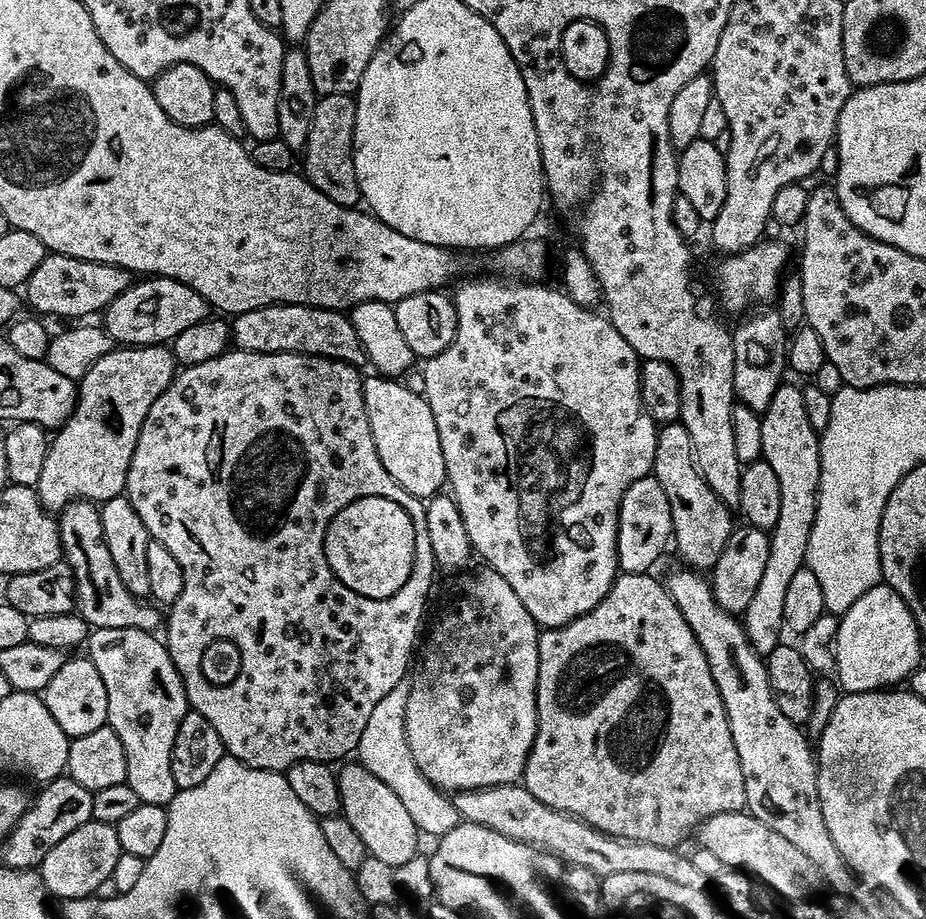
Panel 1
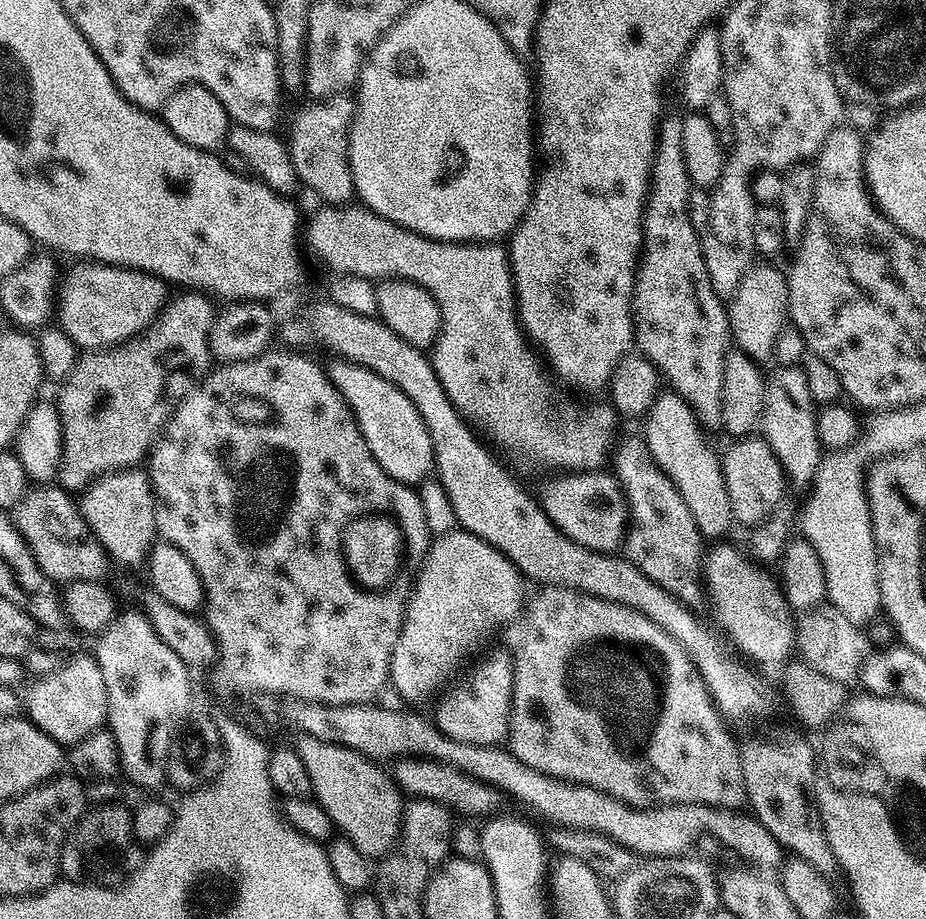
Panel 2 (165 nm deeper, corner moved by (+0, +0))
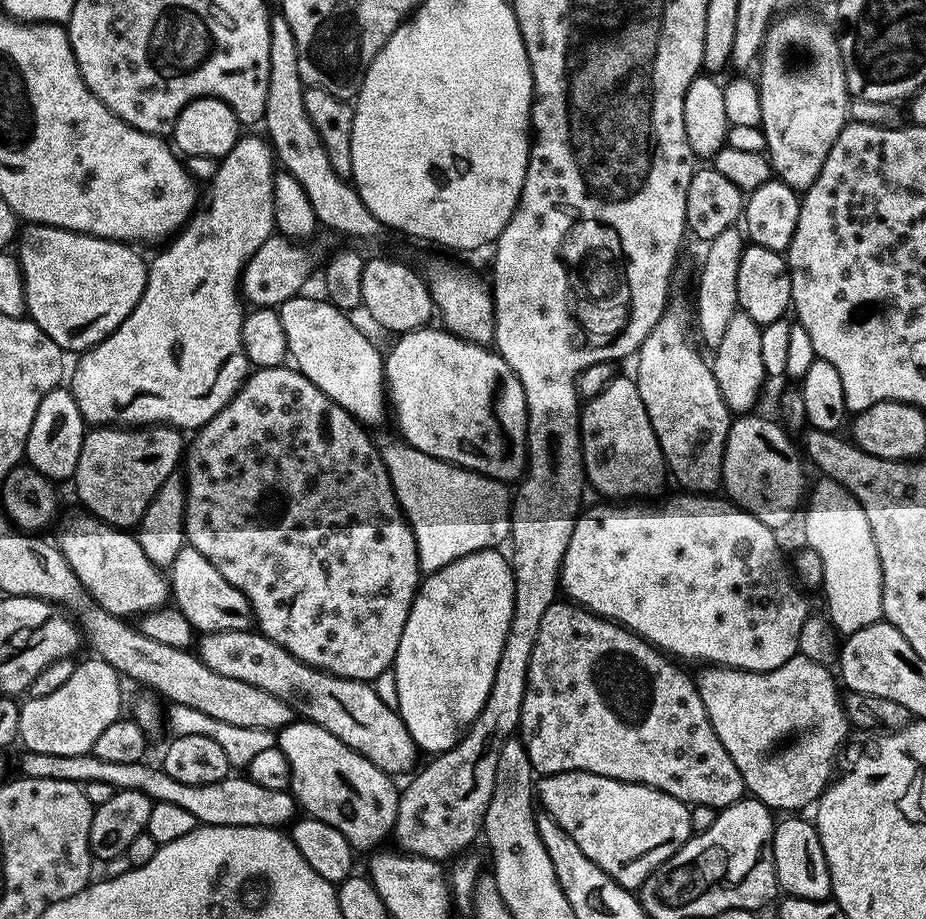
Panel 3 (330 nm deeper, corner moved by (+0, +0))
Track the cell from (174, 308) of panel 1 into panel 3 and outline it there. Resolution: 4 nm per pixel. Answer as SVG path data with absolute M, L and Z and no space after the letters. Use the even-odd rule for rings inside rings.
M25 223L15 237L14 255L20 262L24 279L27 315L47 336L54 338L65 353L88 351L105 340L132 313L146 290L148 266L145 257L140 257L135 250L131 243L122 240L107 240L101 236L88 236L85 232Z

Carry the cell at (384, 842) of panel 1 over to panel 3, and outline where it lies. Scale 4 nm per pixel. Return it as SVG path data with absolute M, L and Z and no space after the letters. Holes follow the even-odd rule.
M296 718L279 729L276 747L282 750L290 766L290 791L307 815L334 826L356 850L372 850L383 845L380 843L387 836L389 839L396 827L400 792L398 784L396 788L397 781L387 772L378 770L374 762L350 750L350 746L313 720Z

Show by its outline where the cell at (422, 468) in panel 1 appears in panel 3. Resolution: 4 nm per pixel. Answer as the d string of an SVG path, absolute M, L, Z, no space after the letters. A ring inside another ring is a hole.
M301 294L279 305L291 363L297 372L310 378L326 398L342 406L355 420L365 426L380 424L384 416L386 420L384 356L349 313L341 312L326 298L319 299Z

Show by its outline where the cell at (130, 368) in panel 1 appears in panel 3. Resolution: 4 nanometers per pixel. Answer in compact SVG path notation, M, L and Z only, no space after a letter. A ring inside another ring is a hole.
M248 134L241 135L235 146L224 156L219 157L219 162L218 174L214 174L214 178L207 181L205 188L208 189L205 192L203 189L196 211L192 213L187 224L159 249L161 252L153 260L149 259L147 261L148 281L138 306L134 306L132 313L105 340L98 342L95 346L89 348L88 351L79 353L77 360L80 361L77 362L76 369L73 372L71 369L70 372L70 380L72 376L70 391L74 402L78 402L78 410L82 414L85 425L143 426L146 424L170 424L173 428L181 430L187 430L187 428L199 430L206 422L210 422L210 418L214 418L214 414L218 414L218 410L222 410L232 401L236 391L248 379L250 365L242 346L242 322L246 315L246 308L242 303L240 277L244 274L245 264L258 250L258 246L262 246L262 242L269 240L276 232L273 178L278 170L278 164L274 159L272 146L267 139L263 135L248 136Z

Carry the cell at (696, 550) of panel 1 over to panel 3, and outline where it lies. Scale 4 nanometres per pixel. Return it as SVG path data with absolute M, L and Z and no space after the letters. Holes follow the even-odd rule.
M676 302L669 303L668 307L664 309L662 318L658 318L657 324L654 325L654 330L650 330L650 334L646 334L646 342L642 342L642 346L637 350L634 357L634 363L636 363L636 372L634 371L634 379L638 386L638 394L642 398L642 406L646 406L646 414L650 414L650 426L654 426L654 434L658 438L660 443L660 449L664 455L664 463L667 471L681 484L683 491L688 494L712 494L721 487L722 477L724 475L724 451L726 450L726 438L728 437L728 431L732 425L734 419L733 413L728 411L726 402L722 398L722 390L718 390L718 382L714 378L712 373L711 363L707 359L704 360L700 357L701 349L695 348L692 345L692 340L688 337L688 328L690 327L692 320L690 317L690 308L684 304L676 304Z

